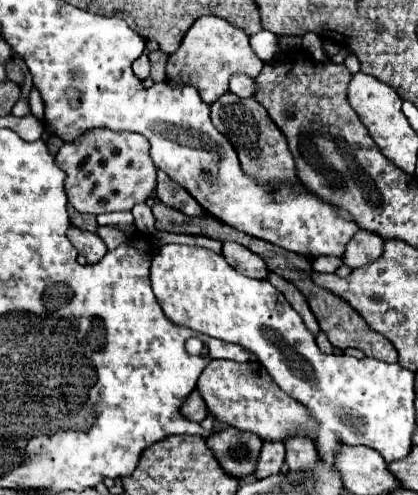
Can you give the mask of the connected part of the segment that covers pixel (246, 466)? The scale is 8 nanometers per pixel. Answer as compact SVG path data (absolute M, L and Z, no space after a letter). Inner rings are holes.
M228 427L208 437L206 443L214 451L226 473L238 479L244 479L246 475L254 473L258 453L262 449L262 439L254 433Z

